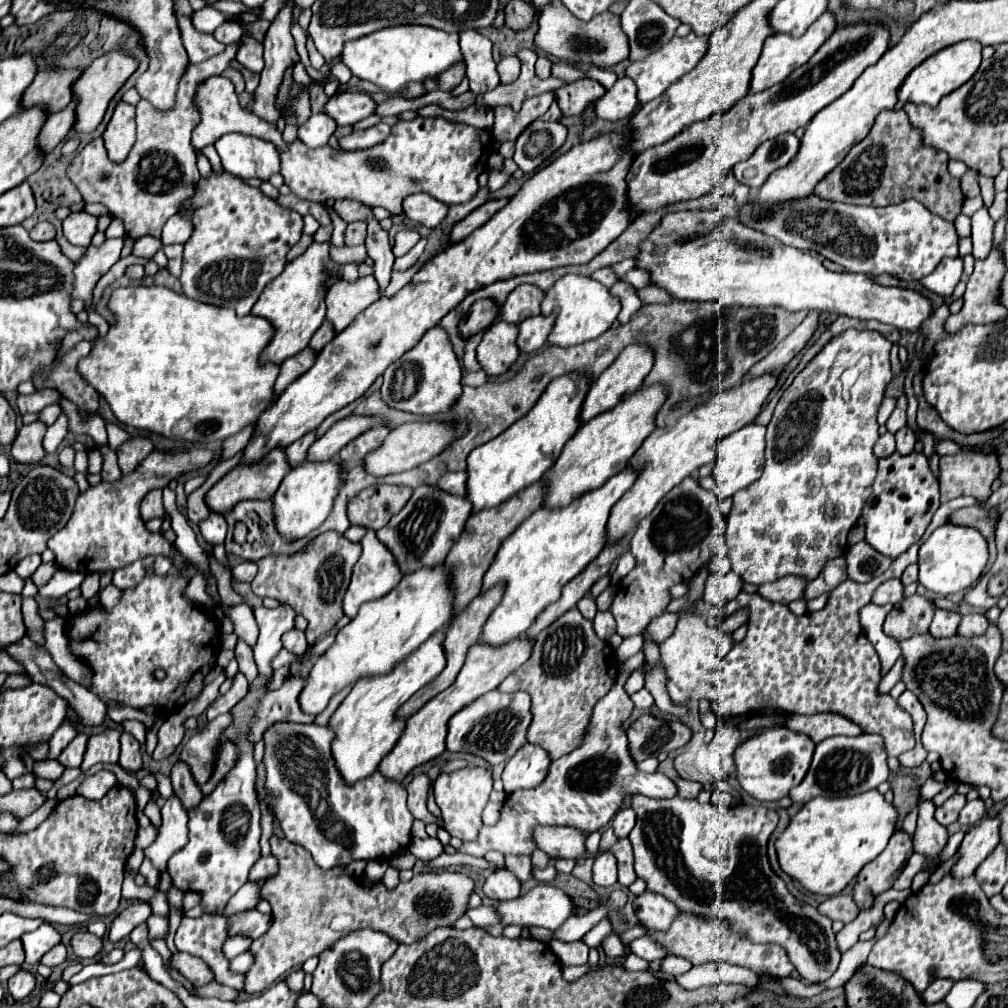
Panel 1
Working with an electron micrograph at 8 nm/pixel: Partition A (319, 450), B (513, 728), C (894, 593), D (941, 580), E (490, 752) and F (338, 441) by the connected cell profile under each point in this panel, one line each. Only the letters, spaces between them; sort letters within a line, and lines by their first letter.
A F
B E
C
D

